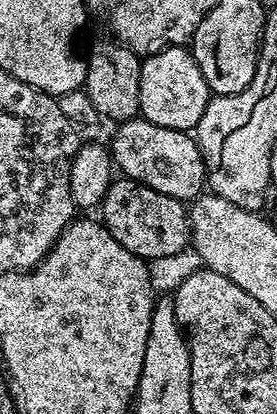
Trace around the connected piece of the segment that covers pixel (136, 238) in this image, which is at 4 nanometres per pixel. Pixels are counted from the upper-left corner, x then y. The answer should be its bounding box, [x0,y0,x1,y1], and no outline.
[99,179,191,262]

